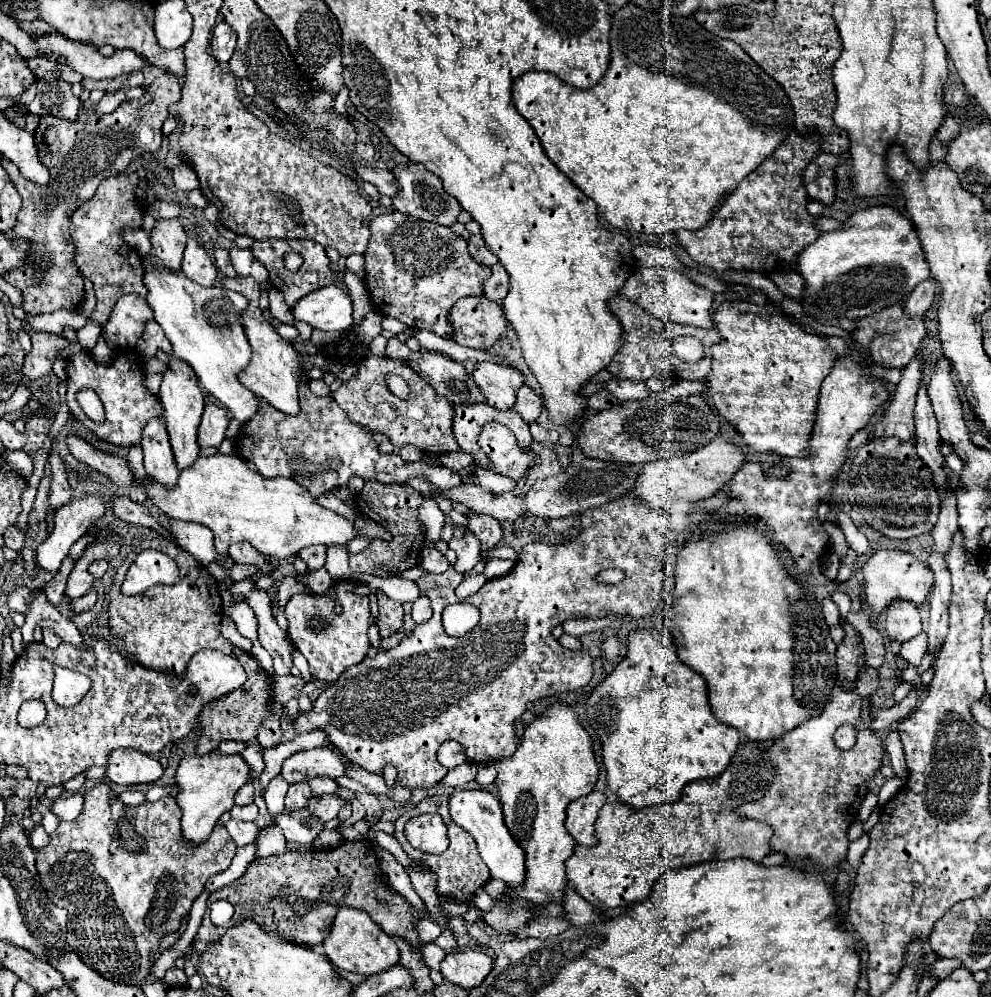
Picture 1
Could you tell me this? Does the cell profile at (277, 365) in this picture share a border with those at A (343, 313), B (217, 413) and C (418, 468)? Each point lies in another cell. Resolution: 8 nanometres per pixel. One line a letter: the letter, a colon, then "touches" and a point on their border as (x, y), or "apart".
A: apart
B: apart
C: touches (282, 410)

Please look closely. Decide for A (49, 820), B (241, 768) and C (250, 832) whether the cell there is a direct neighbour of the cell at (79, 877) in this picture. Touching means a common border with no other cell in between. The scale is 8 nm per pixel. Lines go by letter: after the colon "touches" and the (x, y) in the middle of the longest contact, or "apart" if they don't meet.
A: touches (55, 829)
B: touches (181, 827)
C: touches (231, 836)

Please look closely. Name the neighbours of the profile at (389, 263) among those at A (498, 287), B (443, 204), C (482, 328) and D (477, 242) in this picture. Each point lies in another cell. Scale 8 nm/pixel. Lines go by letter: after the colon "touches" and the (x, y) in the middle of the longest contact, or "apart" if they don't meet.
A: touches (485, 280)
B: touches (422, 218)
C: touches (452, 308)
D: touches (472, 258)

